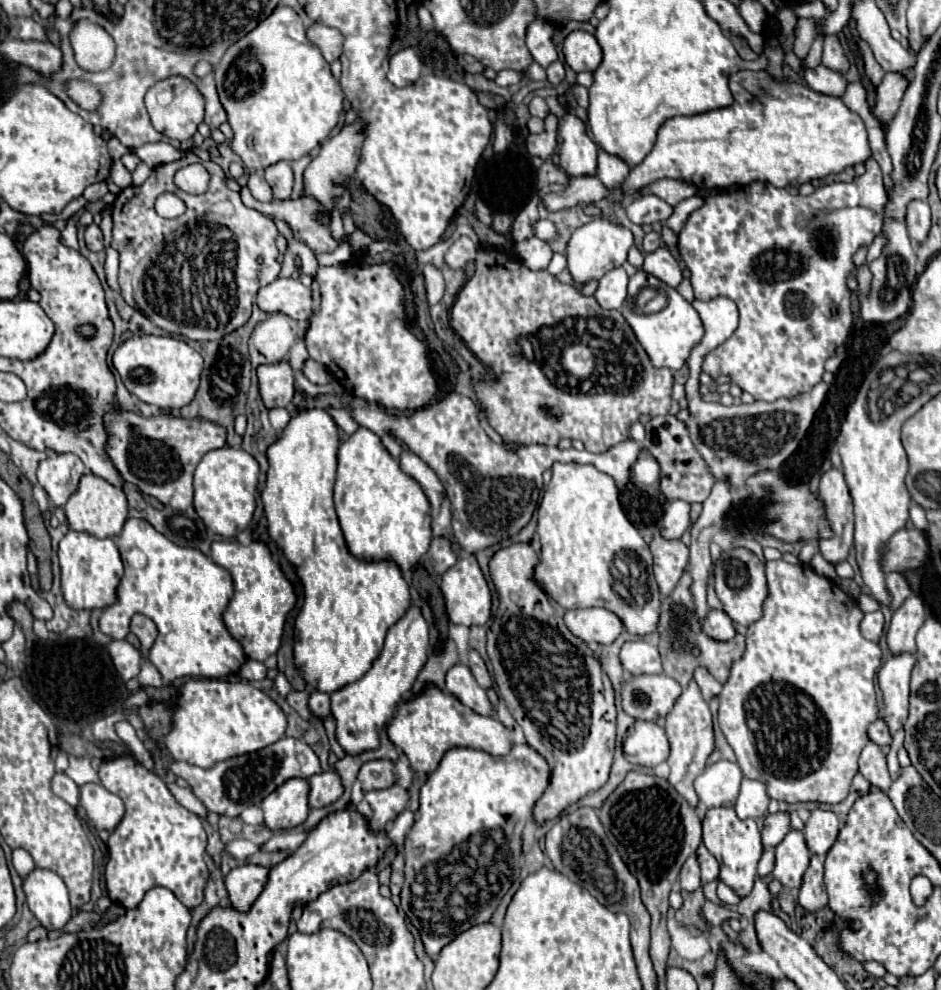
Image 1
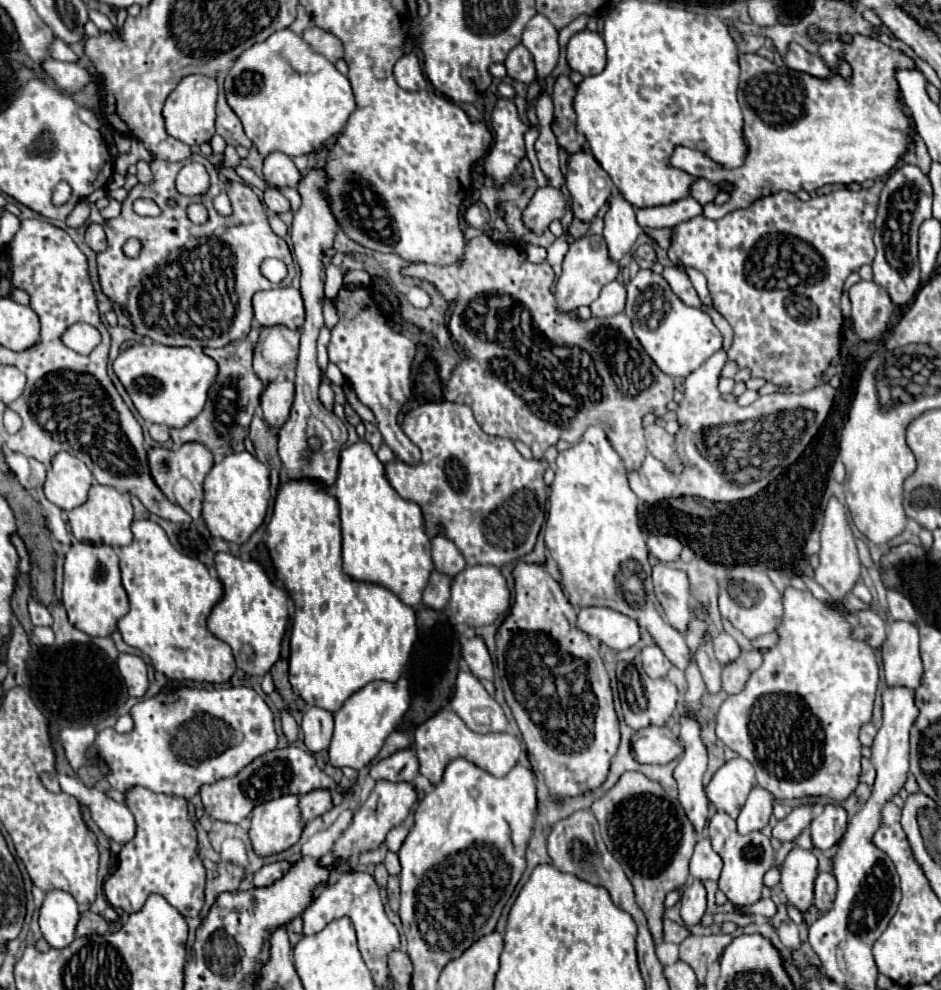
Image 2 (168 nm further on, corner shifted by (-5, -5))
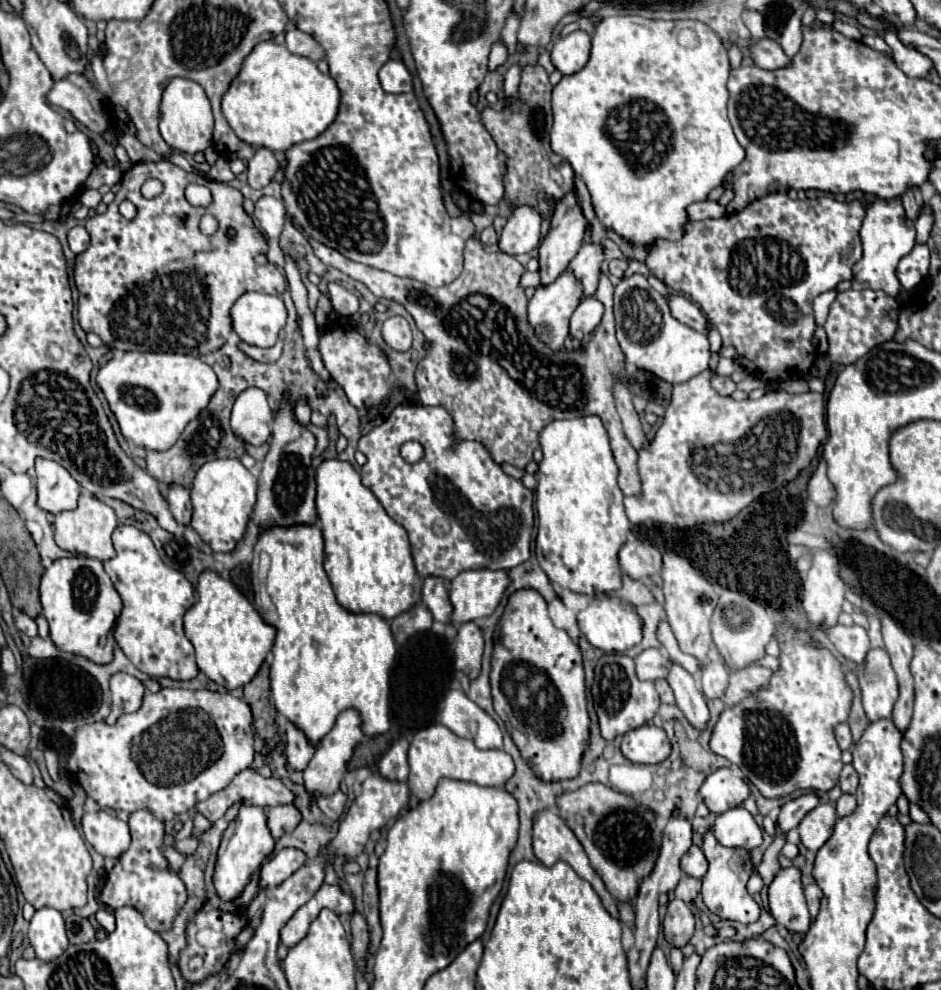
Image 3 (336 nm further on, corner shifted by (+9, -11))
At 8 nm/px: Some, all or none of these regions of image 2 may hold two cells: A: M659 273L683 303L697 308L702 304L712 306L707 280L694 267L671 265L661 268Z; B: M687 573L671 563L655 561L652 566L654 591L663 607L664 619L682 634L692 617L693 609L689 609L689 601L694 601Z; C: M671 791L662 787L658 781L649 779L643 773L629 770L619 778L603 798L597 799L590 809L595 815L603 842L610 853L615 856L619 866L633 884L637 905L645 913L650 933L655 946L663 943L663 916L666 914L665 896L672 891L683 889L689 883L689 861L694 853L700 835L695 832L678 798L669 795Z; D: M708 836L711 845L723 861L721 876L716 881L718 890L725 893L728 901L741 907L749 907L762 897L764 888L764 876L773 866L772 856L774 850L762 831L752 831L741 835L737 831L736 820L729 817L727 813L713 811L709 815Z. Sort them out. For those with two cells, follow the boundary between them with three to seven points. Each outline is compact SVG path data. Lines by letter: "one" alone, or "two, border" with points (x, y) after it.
A: two, border (684, 268), (684, 272), (702, 303)
B: one
C: one
D: one

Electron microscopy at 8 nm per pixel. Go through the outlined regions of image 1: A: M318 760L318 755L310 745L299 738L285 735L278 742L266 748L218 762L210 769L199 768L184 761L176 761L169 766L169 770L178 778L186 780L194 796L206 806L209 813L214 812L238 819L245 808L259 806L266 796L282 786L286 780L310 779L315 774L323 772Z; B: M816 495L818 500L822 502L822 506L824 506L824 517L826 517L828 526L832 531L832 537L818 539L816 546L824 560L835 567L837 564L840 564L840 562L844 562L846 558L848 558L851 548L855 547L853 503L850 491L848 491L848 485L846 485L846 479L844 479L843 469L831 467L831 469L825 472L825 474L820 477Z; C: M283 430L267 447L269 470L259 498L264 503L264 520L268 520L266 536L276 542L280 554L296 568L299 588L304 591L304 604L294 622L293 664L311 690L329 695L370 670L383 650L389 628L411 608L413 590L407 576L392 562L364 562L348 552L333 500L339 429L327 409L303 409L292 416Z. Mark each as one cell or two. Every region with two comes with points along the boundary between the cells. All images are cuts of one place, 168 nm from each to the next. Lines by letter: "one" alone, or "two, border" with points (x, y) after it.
A: one
B: one
C: one

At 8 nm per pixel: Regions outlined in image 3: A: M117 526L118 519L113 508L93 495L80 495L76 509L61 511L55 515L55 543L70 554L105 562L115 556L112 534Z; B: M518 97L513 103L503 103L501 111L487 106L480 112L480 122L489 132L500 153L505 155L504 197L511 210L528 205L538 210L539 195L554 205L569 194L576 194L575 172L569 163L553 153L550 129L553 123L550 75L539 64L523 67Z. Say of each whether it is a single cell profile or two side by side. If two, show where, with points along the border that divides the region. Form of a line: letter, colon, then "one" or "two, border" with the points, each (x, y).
A: one
B: one

